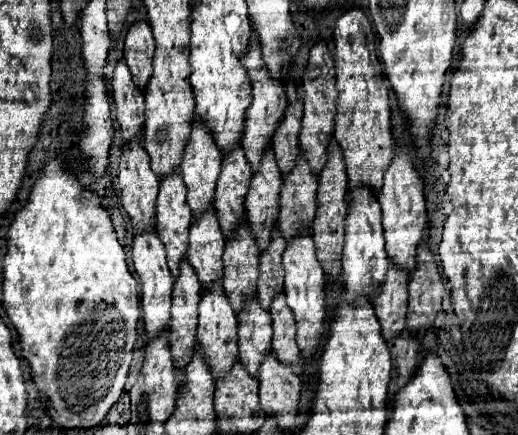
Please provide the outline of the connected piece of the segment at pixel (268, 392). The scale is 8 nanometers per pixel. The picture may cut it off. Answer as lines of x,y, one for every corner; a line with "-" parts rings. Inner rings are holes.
274,353
260,365
260,407
266,415
296,415
302,381
290,365
280,363

